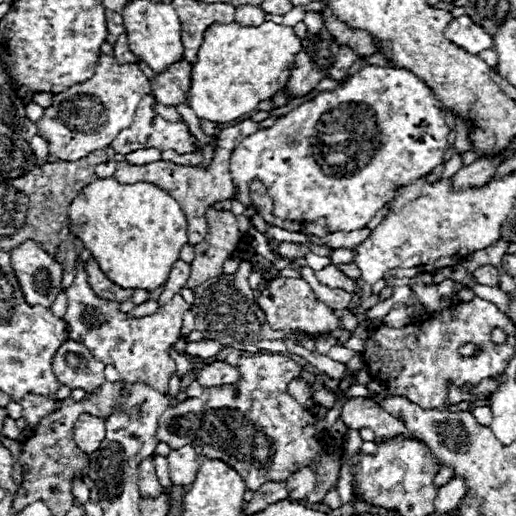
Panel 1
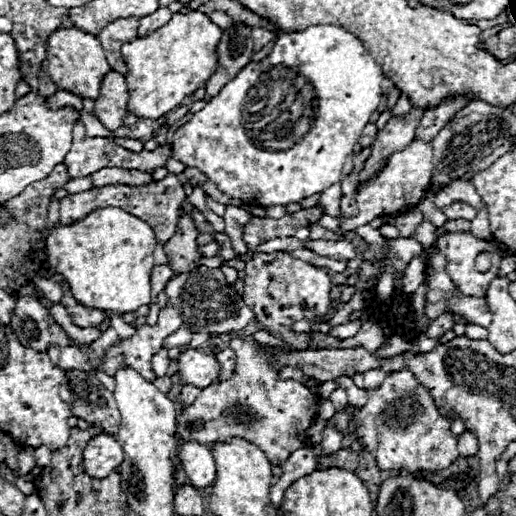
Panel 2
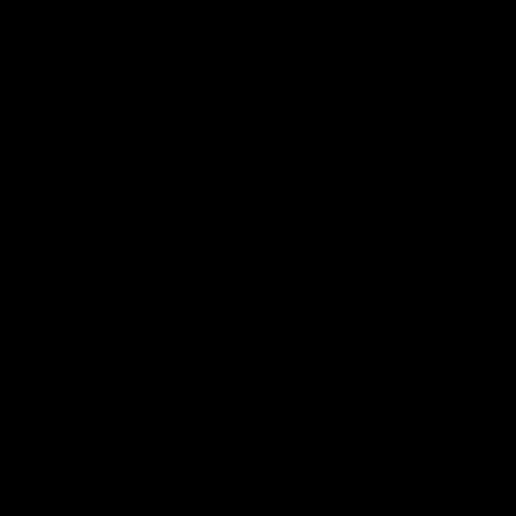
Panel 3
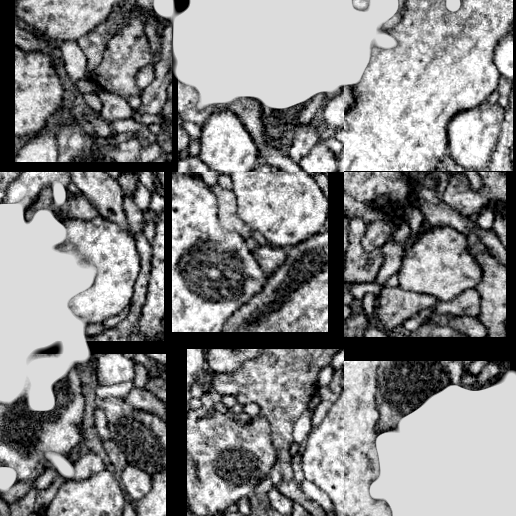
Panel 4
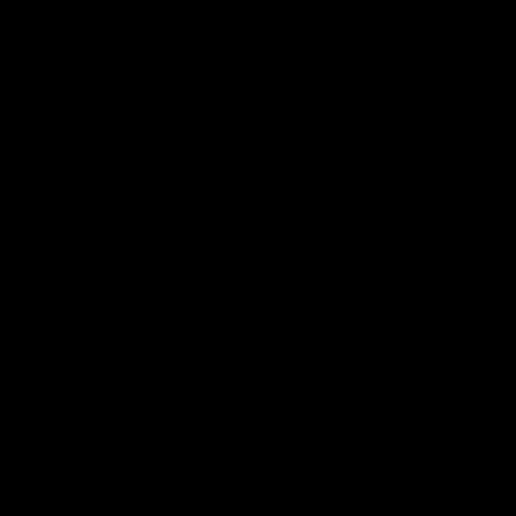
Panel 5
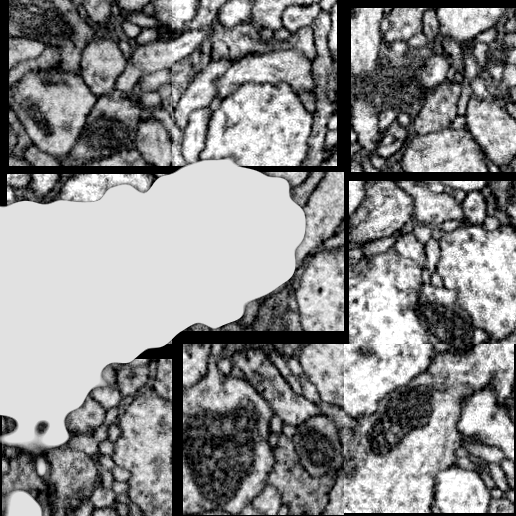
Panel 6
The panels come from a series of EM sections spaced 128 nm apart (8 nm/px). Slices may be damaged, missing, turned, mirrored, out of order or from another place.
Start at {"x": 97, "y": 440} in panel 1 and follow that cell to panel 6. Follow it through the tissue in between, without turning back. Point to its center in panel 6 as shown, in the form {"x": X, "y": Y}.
{"x": 102, "y": 61}

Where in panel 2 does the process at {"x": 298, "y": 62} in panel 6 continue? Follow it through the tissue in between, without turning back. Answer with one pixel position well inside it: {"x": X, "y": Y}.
{"x": 147, "y": 432}

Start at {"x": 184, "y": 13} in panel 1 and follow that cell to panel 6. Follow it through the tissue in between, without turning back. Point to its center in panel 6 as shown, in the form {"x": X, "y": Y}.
{"x": 476, "y": 207}

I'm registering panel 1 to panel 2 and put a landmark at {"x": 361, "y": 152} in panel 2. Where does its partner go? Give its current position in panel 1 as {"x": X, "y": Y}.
{"x": 410, "y": 204}

